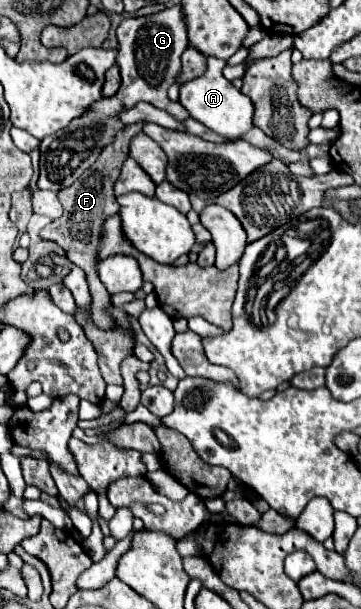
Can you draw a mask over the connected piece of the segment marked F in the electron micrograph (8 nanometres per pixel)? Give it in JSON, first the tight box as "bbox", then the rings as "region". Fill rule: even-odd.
{"bbox":[41,123,145,329],"region":[[[135,123],[135,125],[125,125],[113,139],[113,143],[109,143],[99,159],[87,169],[87,173],[81,175],[81,179],[77,179],[71,187],[65,187],[61,189],[57,195],[59,195],[59,201],[63,203],[63,215],[55,221],[51,221],[43,231],[41,231],[41,237],[43,239],[51,239],[55,243],[59,243],[69,261],[75,263],[77,267],[81,267],[87,275],[87,281],[89,281],[89,291],[91,291],[91,297],[93,297],[93,303],[97,303],[97,311],[93,311],[93,323],[97,323],[99,329],[109,329],[113,325],[113,319],[107,315],[109,307],[111,307],[111,301],[109,301],[109,293],[107,289],[103,287],[103,283],[99,281],[97,277],[97,269],[95,269],[95,257],[97,257],[97,241],[99,241],[99,233],[101,233],[101,223],[105,217],[109,215],[115,215],[119,211],[119,203],[115,201],[115,195],[113,195],[113,183],[117,181],[119,177],[119,171],[121,171],[121,165],[123,161],[129,157],[129,141],[133,135],[137,135],[141,129],[143,129],[145,123]]]}

